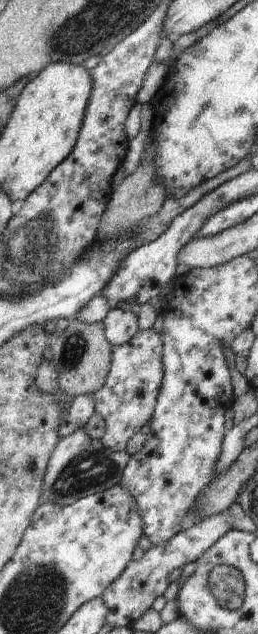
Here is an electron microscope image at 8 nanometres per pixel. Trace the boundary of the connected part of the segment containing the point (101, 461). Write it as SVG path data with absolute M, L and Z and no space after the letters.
M84 428L58 441L49 458L39 503L70 506L81 498L108 490L120 483L131 456L127 452L107 449L101 440L94 440Z

